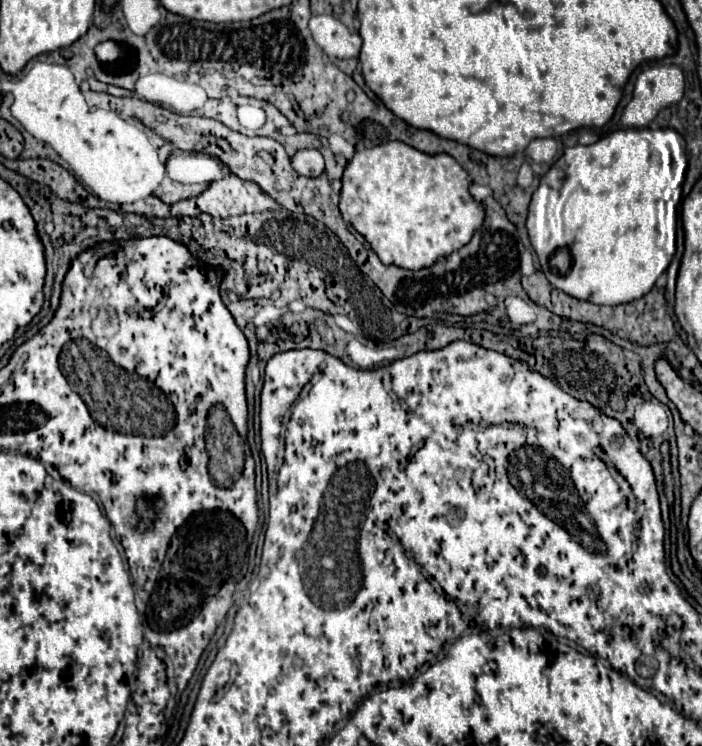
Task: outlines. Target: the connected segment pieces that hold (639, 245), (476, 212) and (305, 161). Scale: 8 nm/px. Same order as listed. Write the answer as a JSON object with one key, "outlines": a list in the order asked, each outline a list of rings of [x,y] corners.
{"outlines":[[[[624,128],[592,146],[566,148],[554,168],[540,180],[528,210],[528,236],[548,282],[578,300],[608,306],[628,304],[648,294],[673,259],[677,258],[679,268],[683,256],[684,239],[676,233],[686,172],[686,142],[670,128]]],[[[386,142],[374,148],[358,150],[342,176],[340,214],[350,222],[378,254],[384,264],[396,264],[408,270],[432,266],[438,258],[452,254],[468,244],[474,232],[484,224],[484,206],[468,192],[470,178],[466,170],[448,154],[424,154],[404,142]]],[[[308,148],[308,150],[298,150],[292,156],[292,166],[298,174],[302,176],[320,176],[324,172],[324,158],[318,150]]]]}

